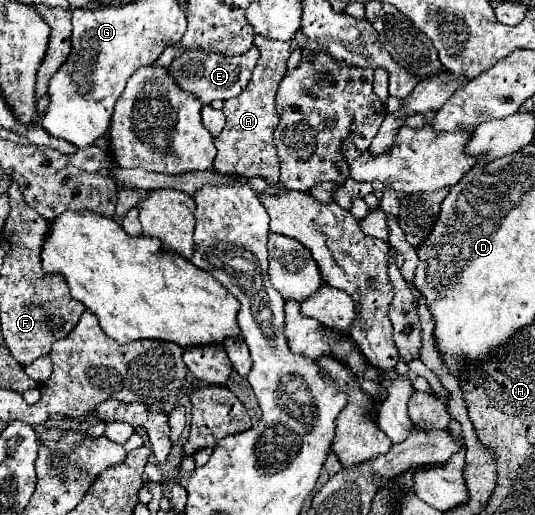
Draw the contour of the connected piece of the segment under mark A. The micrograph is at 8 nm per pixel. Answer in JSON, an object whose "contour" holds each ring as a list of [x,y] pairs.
{"contour":[[[257,34],[255,46],[259,48],[261,58],[259,58],[259,66],[253,70],[251,82],[239,96],[223,102],[223,114],[227,116],[227,124],[223,132],[215,138],[217,156],[215,156],[213,168],[221,174],[235,174],[235,176],[247,176],[247,178],[263,176],[269,182],[277,184],[279,182],[279,158],[271,142],[273,130],[279,122],[277,112],[275,112],[275,92],[285,74],[285,64],[289,58],[289,42],[271,40],[271,38],[263,38],[261,34]]]}

